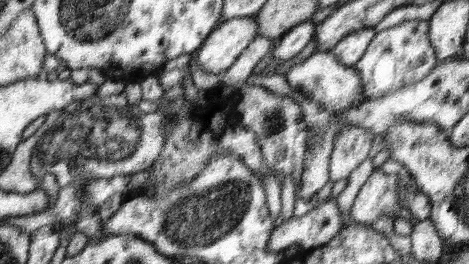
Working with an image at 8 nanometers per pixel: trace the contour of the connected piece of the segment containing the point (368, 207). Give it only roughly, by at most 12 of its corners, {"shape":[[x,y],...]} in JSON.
{"shape":[[375,168],[350,210],[356,223],[396,219],[399,177]]}

